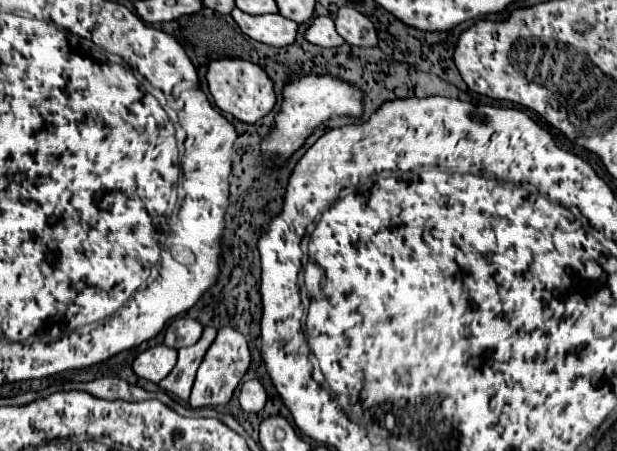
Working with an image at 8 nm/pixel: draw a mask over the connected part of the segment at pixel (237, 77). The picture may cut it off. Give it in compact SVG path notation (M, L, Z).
M217 59L207 65L207 87L213 97L213 105L219 111L225 111L233 115L235 119L243 123L255 123L261 117L265 117L275 107L275 91L271 79L265 75L265 71L249 61L243 59Z

